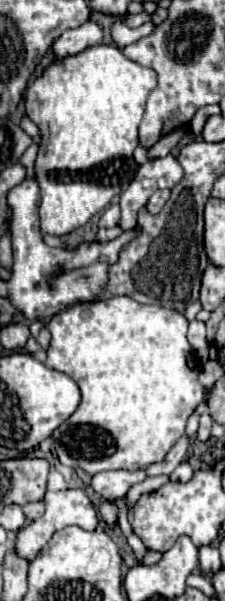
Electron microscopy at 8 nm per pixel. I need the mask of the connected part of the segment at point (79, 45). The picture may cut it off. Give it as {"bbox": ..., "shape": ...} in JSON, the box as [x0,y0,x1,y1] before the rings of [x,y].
{"bbox":[52,20,102,62],"shape":[[[88,20],[86,24],[66,30],[54,44],[52,44],[52,52],[54,52],[54,60],[60,62],[62,58],[80,54],[82,50],[96,46],[102,42],[102,28],[98,24],[94,24],[92,20]]]}

